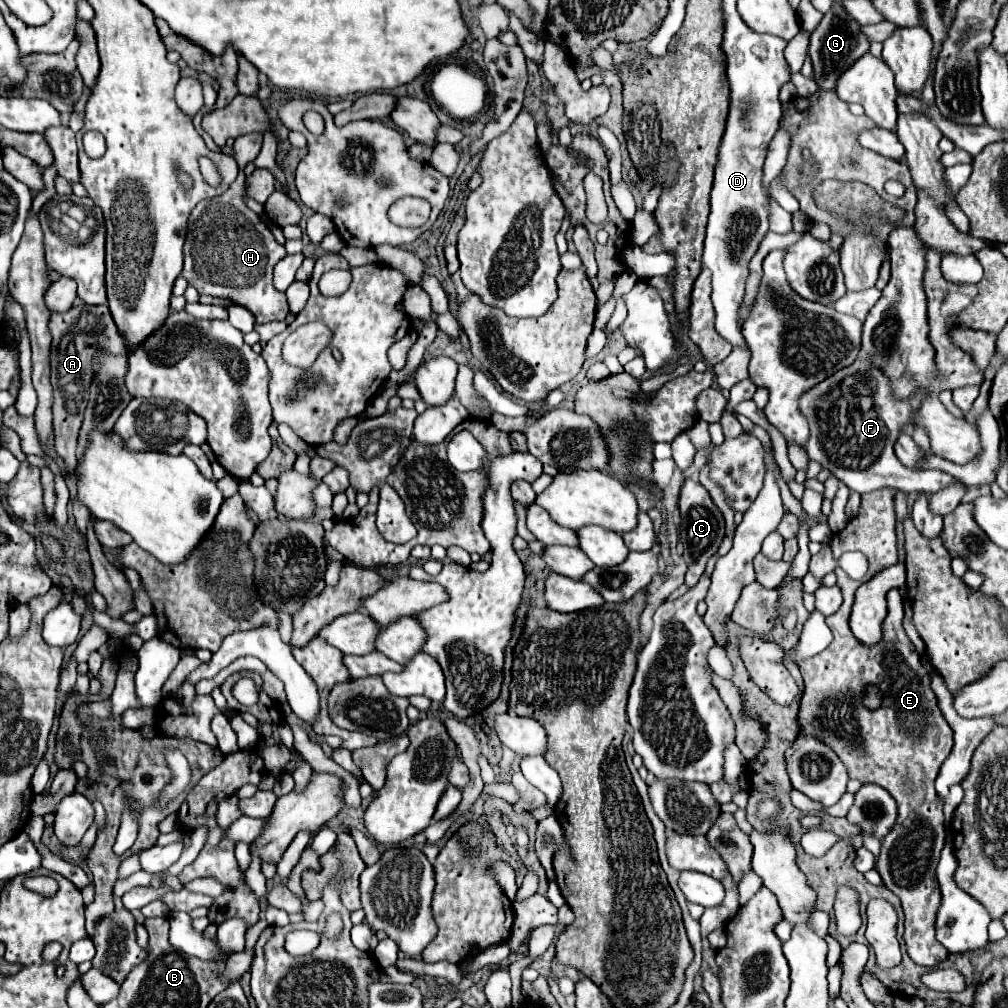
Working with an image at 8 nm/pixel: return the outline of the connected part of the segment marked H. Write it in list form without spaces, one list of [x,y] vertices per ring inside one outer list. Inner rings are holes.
[[[245,134],[235,138],[235,160],[239,164],[239,176],[227,192],[211,200],[199,202],[189,216],[189,232],[183,246],[185,268],[181,276],[203,296],[231,298],[235,304],[249,308],[257,322],[285,320],[289,314],[287,296],[273,286],[273,266],[287,256],[285,248],[275,242],[271,230],[261,218],[245,204],[245,166],[257,158],[261,150],[263,134]]]

